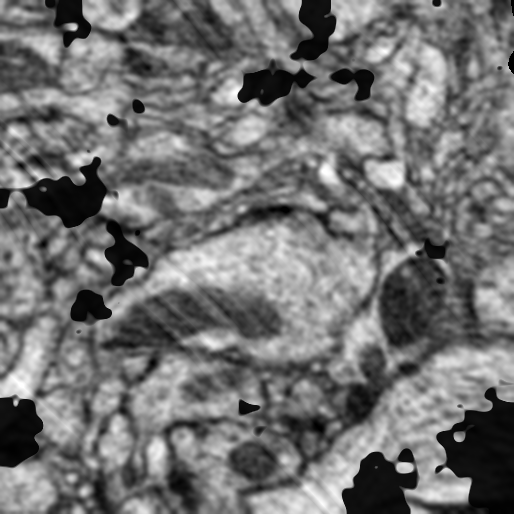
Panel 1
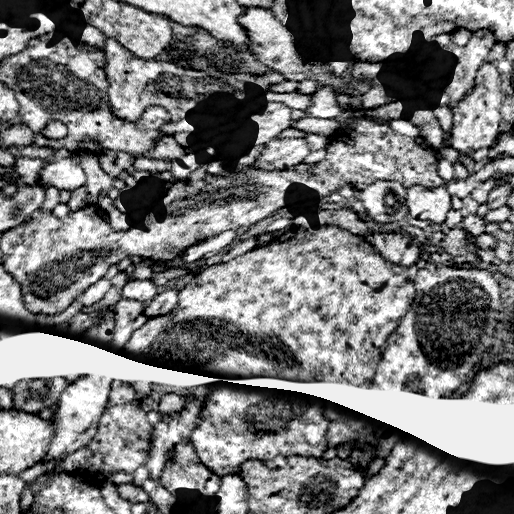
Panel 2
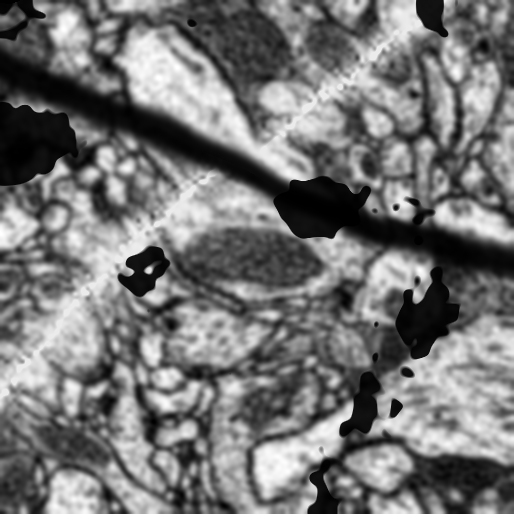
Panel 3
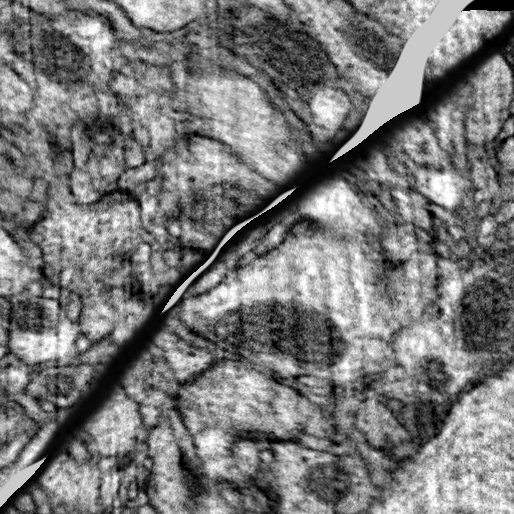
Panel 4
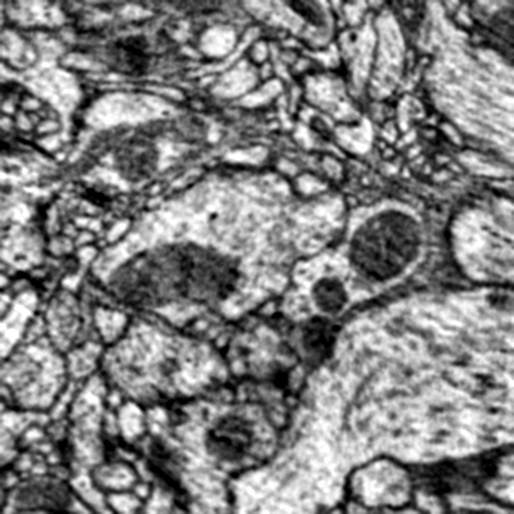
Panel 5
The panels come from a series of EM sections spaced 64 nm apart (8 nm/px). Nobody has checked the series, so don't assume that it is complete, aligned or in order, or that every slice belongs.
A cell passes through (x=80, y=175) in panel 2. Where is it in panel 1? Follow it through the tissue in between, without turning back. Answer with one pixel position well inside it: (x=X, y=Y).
(x=18, y=130)

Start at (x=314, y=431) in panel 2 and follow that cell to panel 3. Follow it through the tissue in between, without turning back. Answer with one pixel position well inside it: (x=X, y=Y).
(x=200, y=340)

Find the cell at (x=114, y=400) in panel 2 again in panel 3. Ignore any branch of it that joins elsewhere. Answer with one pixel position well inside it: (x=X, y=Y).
(x=50, y=292)

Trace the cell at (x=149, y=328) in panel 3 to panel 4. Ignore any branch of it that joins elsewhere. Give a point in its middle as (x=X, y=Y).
(x=192, y=415)

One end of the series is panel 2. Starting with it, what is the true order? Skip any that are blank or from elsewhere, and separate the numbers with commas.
2, 1, 5, 4, 3

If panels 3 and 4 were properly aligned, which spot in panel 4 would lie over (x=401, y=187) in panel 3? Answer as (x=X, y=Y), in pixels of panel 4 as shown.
(x=436, y=171)

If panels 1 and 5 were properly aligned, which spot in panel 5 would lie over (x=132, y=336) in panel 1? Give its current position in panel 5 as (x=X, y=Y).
(x=110, y=298)

